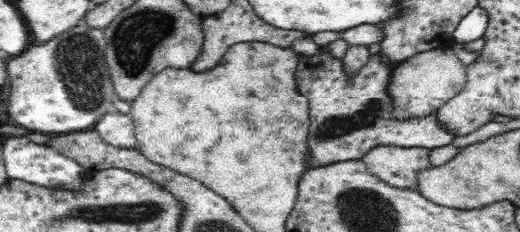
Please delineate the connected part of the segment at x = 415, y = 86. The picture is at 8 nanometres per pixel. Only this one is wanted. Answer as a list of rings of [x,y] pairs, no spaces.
[[[448,49],[428,50],[420,52],[408,60],[393,65],[388,95],[392,97],[392,117],[407,119],[408,117],[423,117],[444,106],[461,90],[467,81],[467,66]]]

